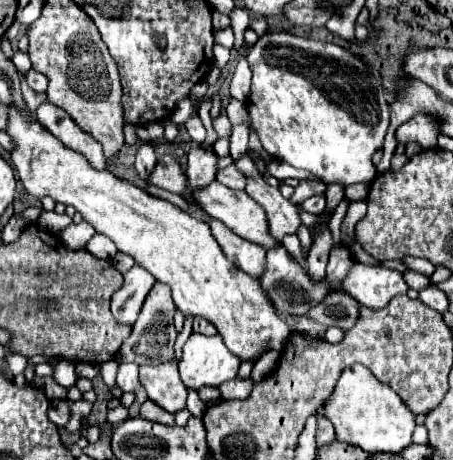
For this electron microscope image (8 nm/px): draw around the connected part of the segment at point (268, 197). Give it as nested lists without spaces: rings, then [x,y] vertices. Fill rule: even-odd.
[[[242,156],[236,162],[236,166],[246,174],[246,192],[250,192],[250,196],[264,206],[270,222],[270,232],[278,240],[282,240],[286,234],[296,234],[298,226],[302,224],[298,208],[292,206],[290,200],[284,200],[278,188],[272,188],[264,182],[264,178],[260,176],[260,172],[248,156]]]

